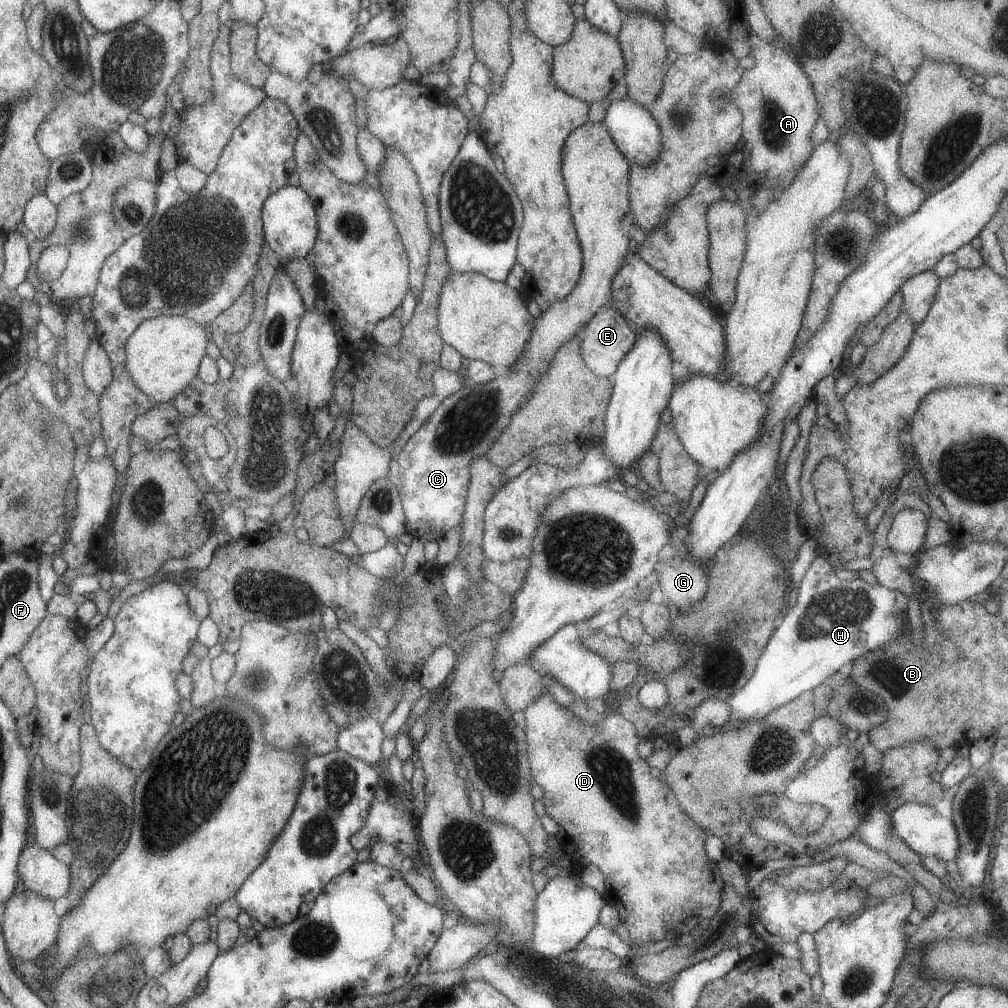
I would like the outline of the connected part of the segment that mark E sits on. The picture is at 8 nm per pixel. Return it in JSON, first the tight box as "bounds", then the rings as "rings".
{"bounds":[579,306,637,379],"rings":[[[607,306],[606,309],[596,311],[595,316],[581,330],[579,356],[595,376],[611,379],[619,362],[633,348],[636,335],[637,331],[633,325],[612,306]]]}

